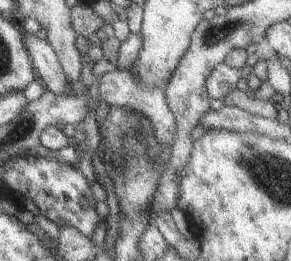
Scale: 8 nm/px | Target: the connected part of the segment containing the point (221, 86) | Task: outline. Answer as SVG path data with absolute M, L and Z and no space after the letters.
M224 62L216 65L210 75L206 77L205 89L209 99L216 98L218 101L243 82L243 77L250 76L249 68L244 66L240 69L232 69Z

